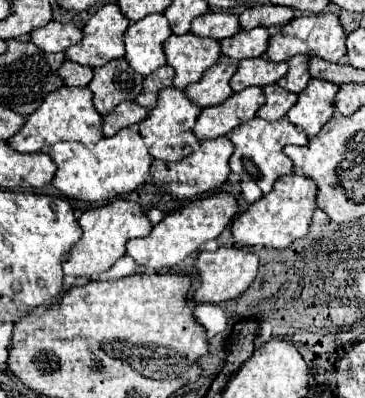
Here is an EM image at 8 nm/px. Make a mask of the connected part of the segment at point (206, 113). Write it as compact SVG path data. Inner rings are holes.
M249 86L247 90L231 94L231 98L227 98L225 102L201 110L193 134L199 140L225 136L235 126L251 120L263 102L265 96L259 86Z

